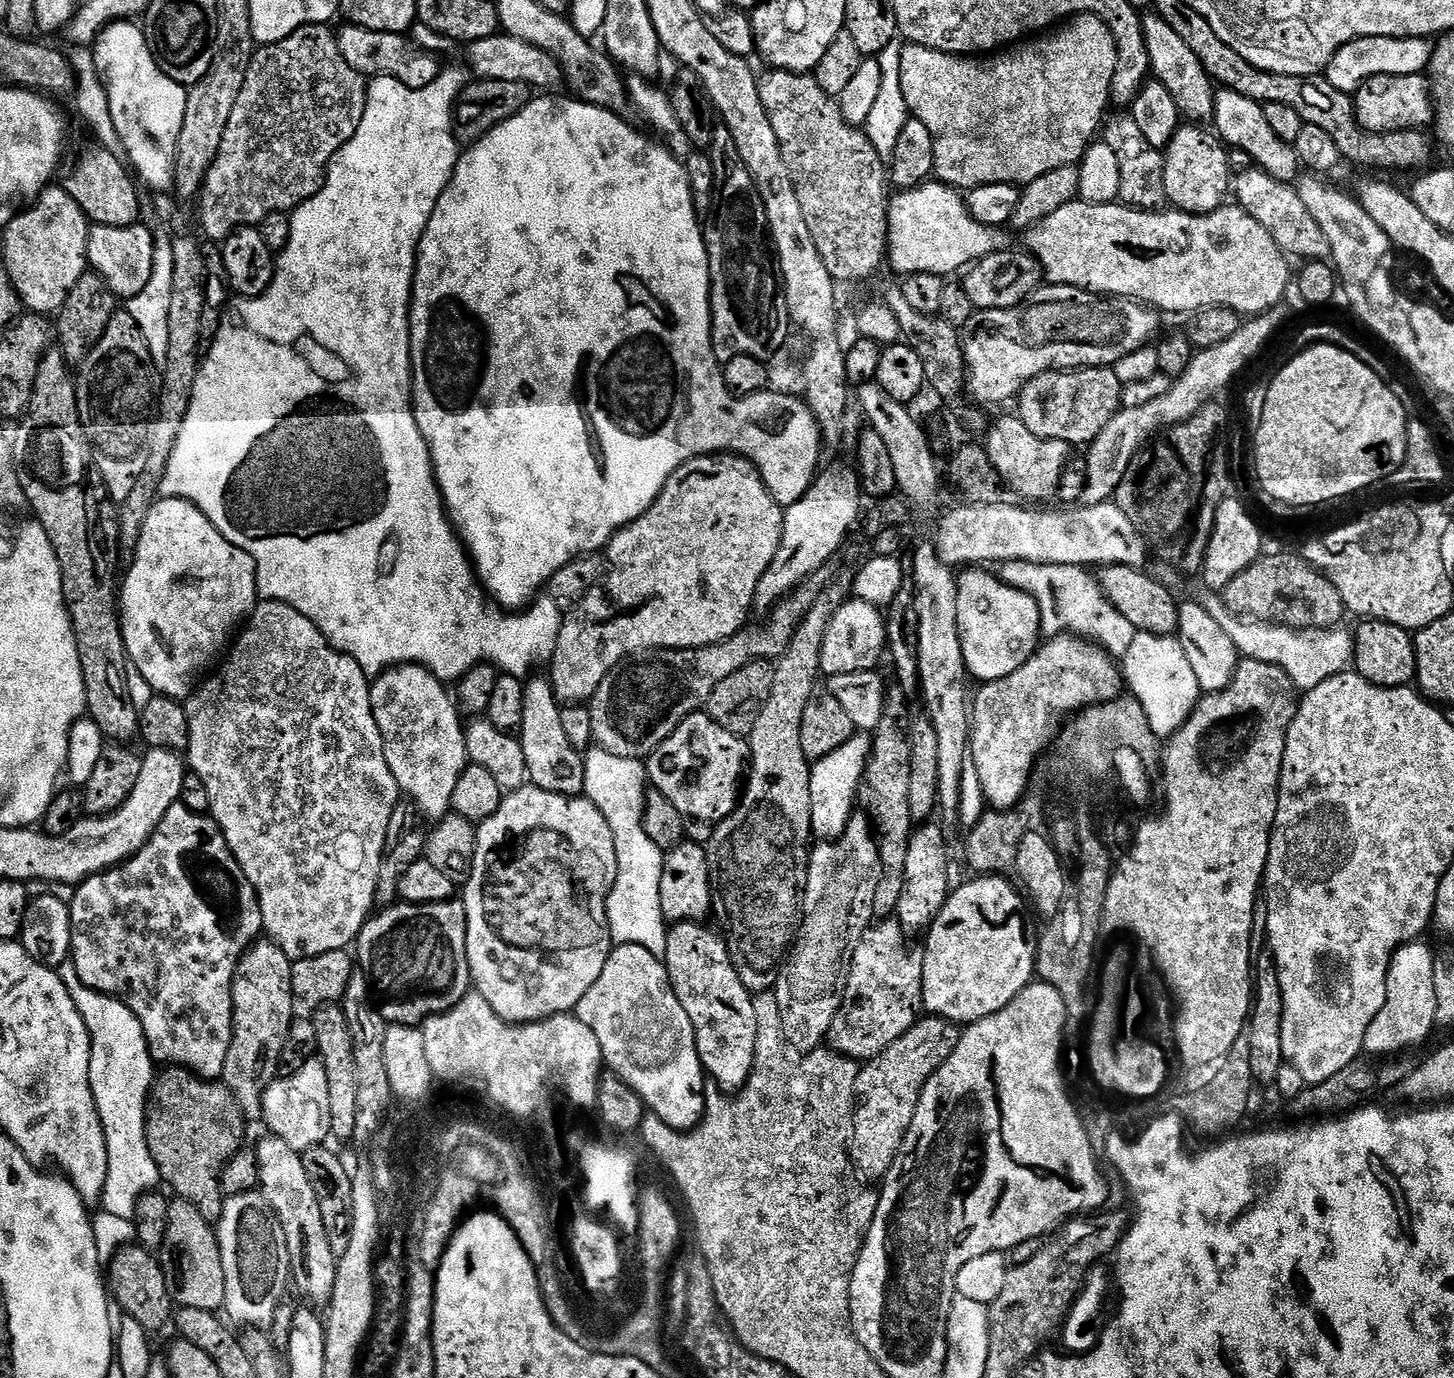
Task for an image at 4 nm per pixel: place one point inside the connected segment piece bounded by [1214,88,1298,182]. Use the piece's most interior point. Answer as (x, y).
(1242, 123)

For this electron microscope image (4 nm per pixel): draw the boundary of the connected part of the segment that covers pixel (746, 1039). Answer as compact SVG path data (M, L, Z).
M685 922L672 924L668 928L668 941L662 950L664 967L668 970L668 977L672 983L674 994L678 1002L682 1002L682 1010L690 1018L696 1035L696 1049L700 1061L704 1063L704 1071L709 1077L716 1079L715 1087L724 1094L735 1094L744 1087L750 1078L754 1058L756 1057L756 1015L754 1006L757 1001L753 993L742 982L728 956L728 946L723 935L711 932L700 922Z

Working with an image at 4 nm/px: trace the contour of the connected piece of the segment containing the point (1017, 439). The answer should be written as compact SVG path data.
M1019 415L1004 416L993 423L986 433L986 451L992 468L1004 479L1005 485L1028 500L1048 500L1057 495L1060 479L1070 459L1070 446L1061 440L1043 440L1030 434Z

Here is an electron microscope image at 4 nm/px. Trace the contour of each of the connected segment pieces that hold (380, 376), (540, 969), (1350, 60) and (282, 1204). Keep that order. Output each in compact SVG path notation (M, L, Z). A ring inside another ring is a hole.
M445 67L436 75L436 81L425 88L410 88L389 76L376 76L373 84L371 81L367 85L368 100L354 138L339 148L336 157L328 163L320 192L306 203L299 204L291 213L288 241L275 257L270 286L260 296L237 299L237 304L225 310L220 329L212 340L212 349L208 356L206 352L203 357L192 395L188 398L188 410L180 424L180 433L158 481L161 497L189 500L198 510L202 510L202 514L206 514L209 522L231 544L246 550L246 554L254 558L256 591L264 600L289 604L298 610L298 614L310 618L329 644L336 651L354 658L369 678L378 677L401 664L420 664L423 668L429 668L438 679L456 682L475 664L483 663L493 665L509 676L524 678L533 671L531 668L535 664L547 665L551 661L564 625L561 608L546 594L533 600L523 610L501 610L486 599L485 589L476 582L469 586L468 596L456 596L464 584L464 575L470 572L470 557L448 519L444 497L436 485L428 444L418 430L416 415L412 413L412 366L408 358L412 276L416 273L416 252L430 222L430 214L434 214L434 206L450 182L456 170L456 161L462 155L461 149L456 149L456 136L452 133L454 105L470 80L469 73L461 68Z
M525 786L517 788L515 792L507 793L501 799L494 815L479 821L476 828L476 849L472 859L472 870L466 876L468 885L464 888L464 901L462 901L466 926L468 927L466 930L468 975L471 987L480 992L481 996L486 998L490 1006L493 1007L494 1013L501 1019L508 1021L509 1024L534 1024L541 1020L548 1020L552 1016L563 1016L571 1013L578 1006L578 1002L582 1002L586 990L590 990L590 986L594 986L594 982L598 982L598 974L602 974L608 956L614 947L611 930L608 928L607 906L605 904L610 887L610 861L613 859L613 849L608 846L599 848L596 844L580 844L584 840L583 834L576 832L580 828L576 816L580 815L584 815L588 820L597 819L598 811L591 800L559 796L535 786Z
M1422 36L1358 38L1337 50L1325 69L1324 77L1336 90L1353 95L1371 77L1393 76L1394 74L1419 76L1429 67L1433 45L1431 39Z
M265 1135L265 1140L254 1148L258 1170L260 1171L259 1191L262 1193L267 1207L273 1212L282 1223L288 1224L291 1220L296 1220L288 1228L286 1240L289 1245L301 1235L304 1238L303 1258L308 1257L308 1252L312 1252L312 1232L330 1232L329 1225L324 1221L325 1210L322 1203L316 1196L313 1179L309 1176L304 1165L304 1157L296 1152L284 1140L279 1140L277 1136Z

